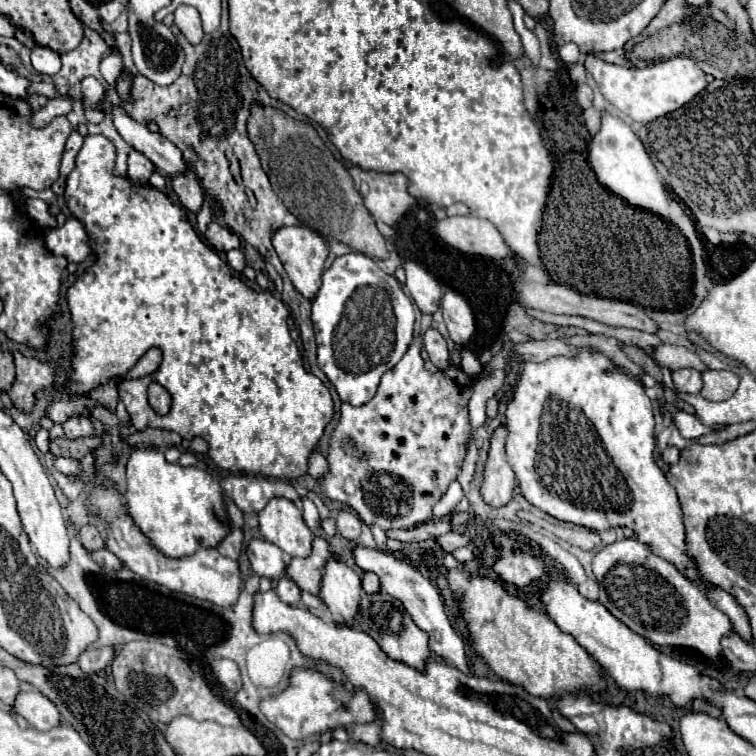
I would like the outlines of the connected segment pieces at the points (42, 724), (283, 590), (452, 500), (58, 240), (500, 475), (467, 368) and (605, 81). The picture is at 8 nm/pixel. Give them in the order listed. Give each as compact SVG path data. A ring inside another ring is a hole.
M38 690L20 692L14 704L14 712L24 716L28 724L40 732L48 732L62 722L56 704Z
M280 578L276 584L276 592L282 602L298 604L300 602L300 588L290 578Z
M452 482L450 492L448 492L448 494L446 494L446 496L444 496L438 504L436 504L436 510L434 510L434 520L440 520L440 518L448 516L460 500L462 500L462 488L460 488L460 484L458 484L458 482Z
M68 218L64 226L52 228L46 236L46 248L54 256L64 256L68 262L84 262L90 254L88 234L80 220Z
M500 424L492 436L488 460L484 466L484 480L482 480L482 500L492 508L506 506L514 496L514 474L508 466L508 460L504 458L504 442L506 442L508 430L504 424Z
M462 350L462 364L460 366L470 378L474 378L482 370L482 364L478 362L478 358L470 350Z
M590 54L586 58L584 66L598 82L604 98L610 104L614 104L618 110L628 114L632 120L642 122L642 124L648 124L668 112L682 108L708 86L706 74L702 72L702 68L694 60L682 55L670 58L670 60L654 62L654 64L642 66L642 68L636 68L636 66L628 68L628 66L610 64L610 62Z

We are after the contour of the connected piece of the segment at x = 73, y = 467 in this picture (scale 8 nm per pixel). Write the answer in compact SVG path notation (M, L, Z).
M54 456L54 468L62 474L74 474L74 472L80 472L80 462L72 460L72 458Z

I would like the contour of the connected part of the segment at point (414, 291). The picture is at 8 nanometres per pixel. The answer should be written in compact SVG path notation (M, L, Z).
M408 260L404 264L404 270L406 270L406 288L410 292L412 302L420 308L422 314L432 316L440 306L440 298L442 298L440 284L426 268L416 264L414 260Z

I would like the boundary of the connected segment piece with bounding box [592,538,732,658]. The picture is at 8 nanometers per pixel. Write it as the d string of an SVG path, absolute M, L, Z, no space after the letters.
M634 538L618 540L600 550L594 558L592 570L600 584L598 600L604 602L604 606L608 606L608 610L616 614L616 618L620 618L620 622L624 622L632 632L648 638L648 642L656 646L686 646L702 652L706 658L720 656L720 638L724 638L724 634L730 634L732 626L728 622L728 616L708 602L704 594L706 582L690 582L688 578L684 578L684 574L680 574L674 564L652 554L644 544L636 542Z

